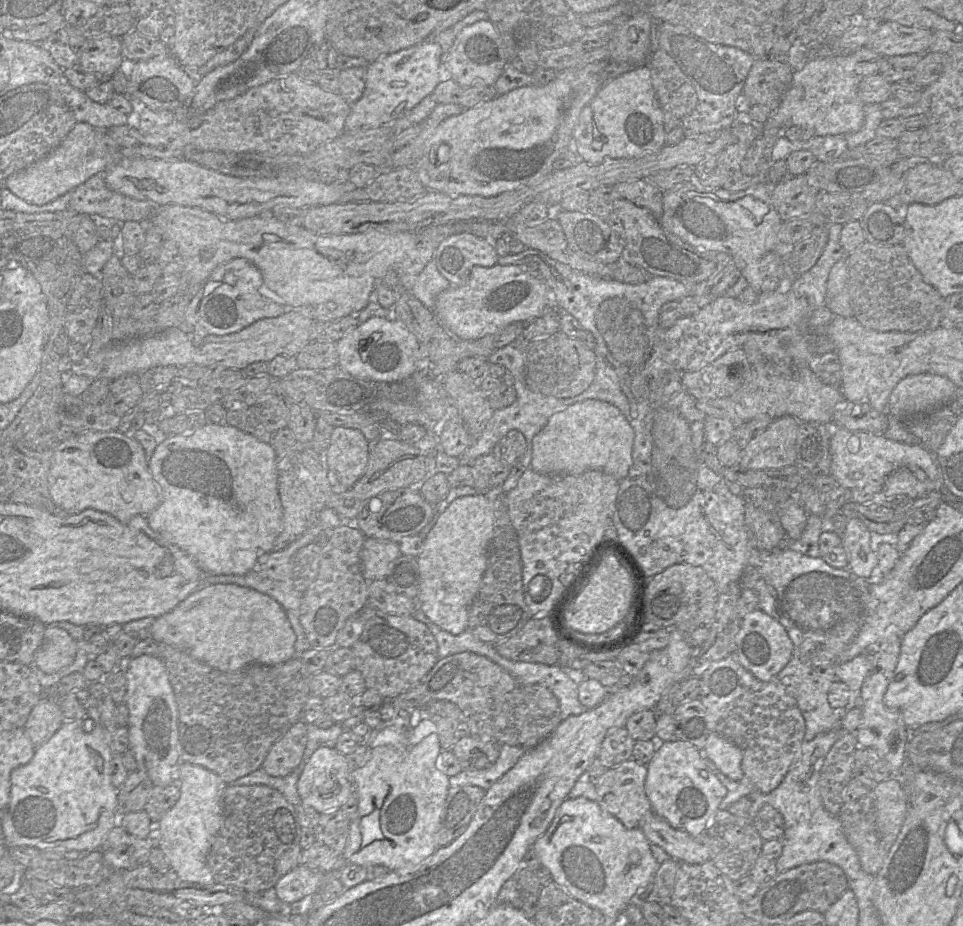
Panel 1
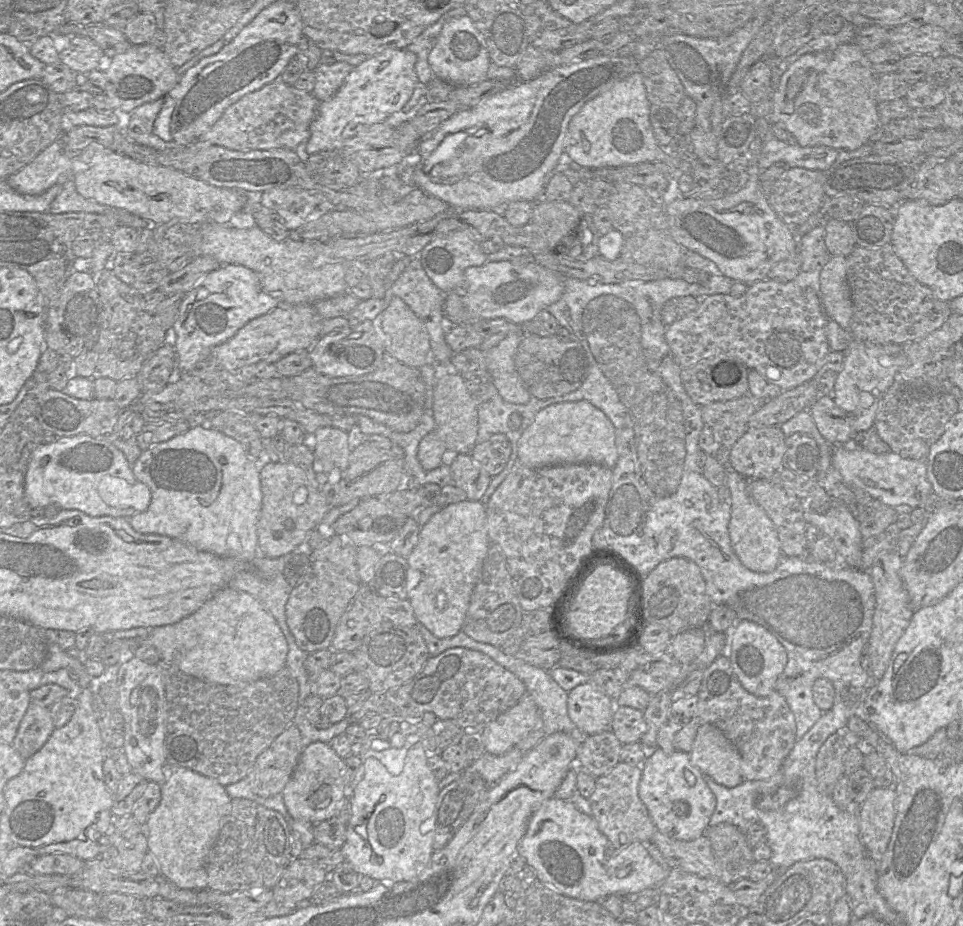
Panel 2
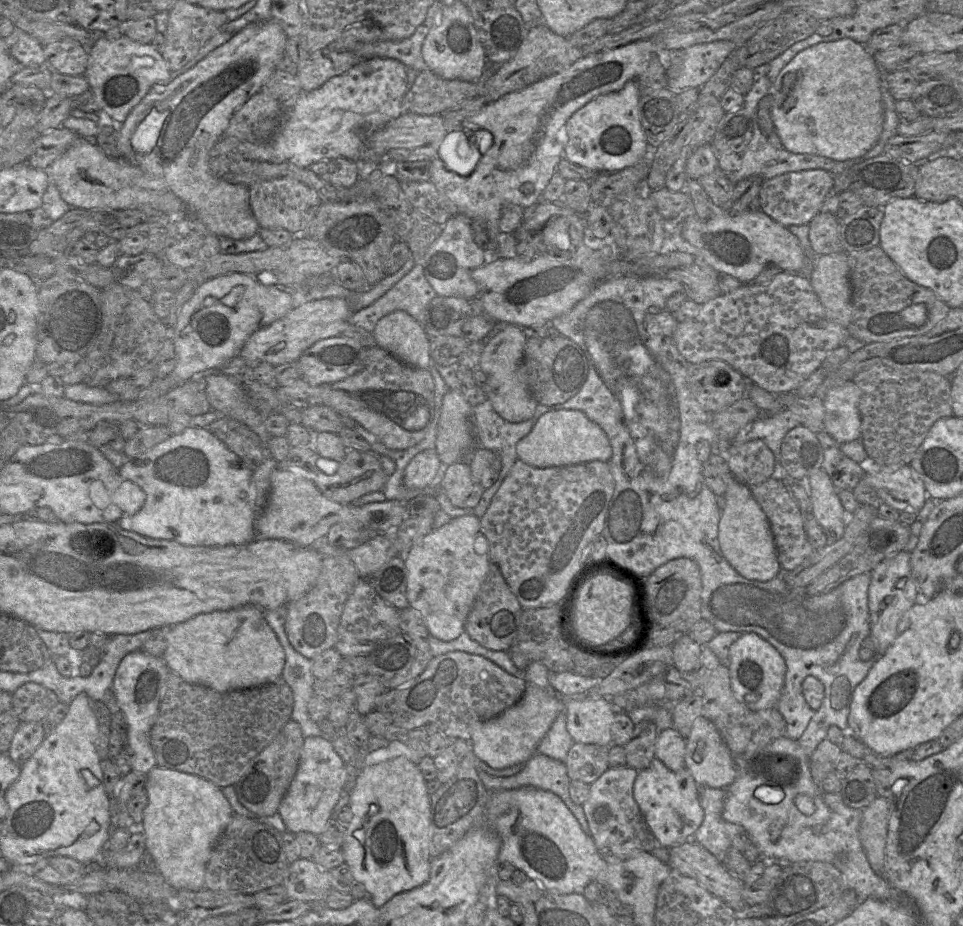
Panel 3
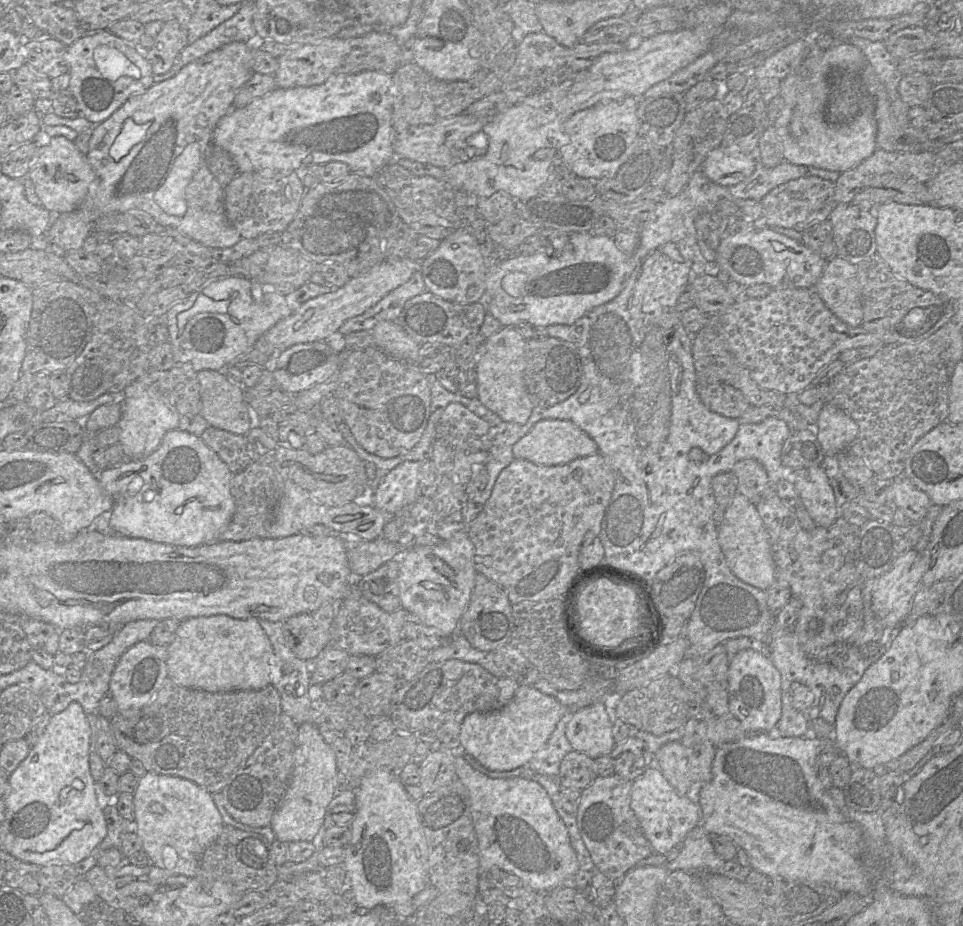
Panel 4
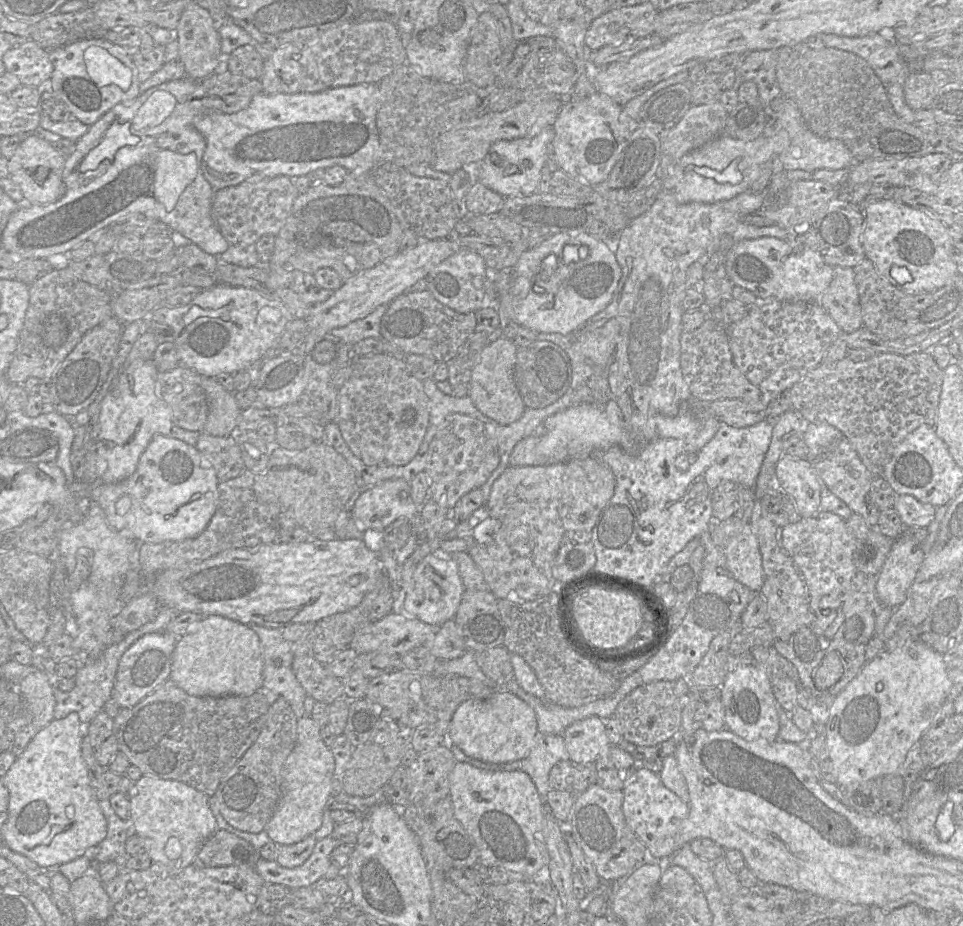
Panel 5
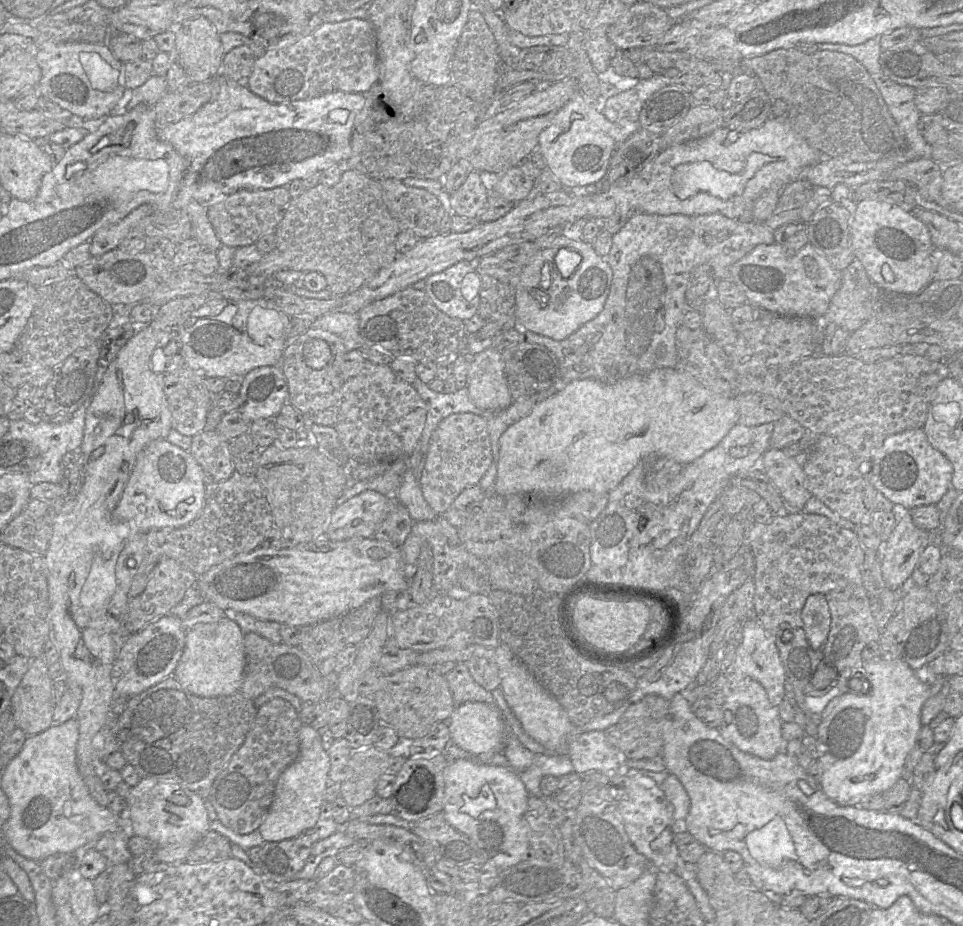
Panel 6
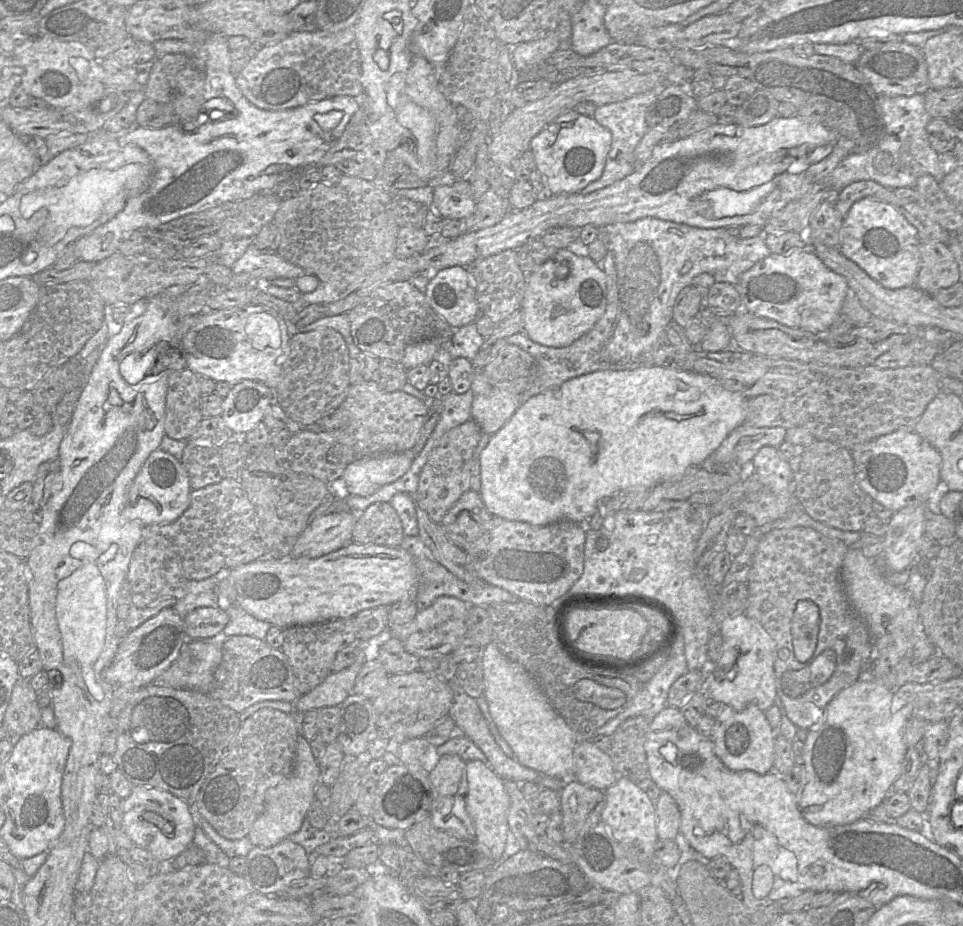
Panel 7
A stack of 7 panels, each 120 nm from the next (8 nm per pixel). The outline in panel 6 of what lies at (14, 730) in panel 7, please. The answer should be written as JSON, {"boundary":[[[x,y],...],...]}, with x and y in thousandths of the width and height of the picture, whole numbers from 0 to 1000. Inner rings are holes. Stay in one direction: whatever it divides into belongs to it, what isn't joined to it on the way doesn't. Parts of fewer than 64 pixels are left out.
{"boundary":[[[45,707],[32,712],[31,720],[16,744],[9,765],[17,785],[23,787],[28,795],[40,793],[55,782],[57,759],[54,739],[55,735],[50,729],[50,719],[45,712]]]}

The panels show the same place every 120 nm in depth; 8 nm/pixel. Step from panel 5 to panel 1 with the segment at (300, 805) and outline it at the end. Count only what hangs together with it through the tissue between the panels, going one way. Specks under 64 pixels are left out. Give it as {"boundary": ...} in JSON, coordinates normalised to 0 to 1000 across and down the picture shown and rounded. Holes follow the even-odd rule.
{"boundary":[[[332,807],[328,809],[310,838],[308,854],[313,866],[324,871],[331,879],[354,874],[367,855],[366,835],[359,816],[348,808]]]}

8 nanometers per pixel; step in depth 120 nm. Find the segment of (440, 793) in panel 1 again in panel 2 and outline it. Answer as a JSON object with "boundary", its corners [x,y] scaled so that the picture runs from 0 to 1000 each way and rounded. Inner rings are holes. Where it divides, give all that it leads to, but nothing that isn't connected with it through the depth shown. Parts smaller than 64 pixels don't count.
{"boundary":[[[438,800],[426,808],[420,830],[413,837],[407,836],[393,819],[380,819],[377,838],[371,846],[362,850],[366,882],[361,889],[359,905],[354,915],[358,930],[366,933],[372,943],[383,946],[395,954],[432,949],[444,934],[451,920],[453,868],[458,853],[456,843],[444,826],[444,813]]]}

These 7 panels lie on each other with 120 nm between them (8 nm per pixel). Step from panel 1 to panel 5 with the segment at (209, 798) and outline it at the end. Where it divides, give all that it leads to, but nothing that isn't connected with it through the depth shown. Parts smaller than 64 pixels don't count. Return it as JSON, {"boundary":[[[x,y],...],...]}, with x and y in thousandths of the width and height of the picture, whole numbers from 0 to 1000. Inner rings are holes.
{"boundary":[[[147,837],[139,847],[138,856],[134,860],[138,898],[148,907],[150,919],[158,931],[169,933],[179,944],[185,944],[200,933],[210,911],[226,896],[224,884],[217,871],[217,861],[188,843],[161,838]]]}

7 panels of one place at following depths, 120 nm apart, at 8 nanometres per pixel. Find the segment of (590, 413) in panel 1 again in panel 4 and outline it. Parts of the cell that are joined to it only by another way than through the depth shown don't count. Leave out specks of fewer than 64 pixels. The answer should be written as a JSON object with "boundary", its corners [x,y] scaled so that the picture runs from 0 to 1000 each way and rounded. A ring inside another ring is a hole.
{"boundary":[[[562,454],[533,482],[535,496],[544,496],[558,502],[577,503],[596,496],[621,489],[619,477],[591,454]]]}

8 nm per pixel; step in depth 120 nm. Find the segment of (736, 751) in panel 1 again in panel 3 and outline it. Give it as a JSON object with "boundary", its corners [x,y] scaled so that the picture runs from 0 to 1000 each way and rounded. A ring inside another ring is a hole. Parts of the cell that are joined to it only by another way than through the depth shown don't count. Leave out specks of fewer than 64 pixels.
{"boundary":[[[730,773],[721,778],[717,793],[712,798],[710,828],[717,834],[724,848],[737,851],[754,852],[764,839],[763,819],[740,781]]]}

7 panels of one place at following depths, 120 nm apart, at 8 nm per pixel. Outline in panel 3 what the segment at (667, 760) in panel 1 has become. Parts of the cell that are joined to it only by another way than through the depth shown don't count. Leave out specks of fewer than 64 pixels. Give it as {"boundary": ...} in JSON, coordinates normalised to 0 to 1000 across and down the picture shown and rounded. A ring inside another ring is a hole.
{"boundary":[[[678,819],[675,826],[661,836],[657,860],[684,914],[697,916],[718,907],[730,888],[725,848],[711,829],[697,833],[684,820]]]}

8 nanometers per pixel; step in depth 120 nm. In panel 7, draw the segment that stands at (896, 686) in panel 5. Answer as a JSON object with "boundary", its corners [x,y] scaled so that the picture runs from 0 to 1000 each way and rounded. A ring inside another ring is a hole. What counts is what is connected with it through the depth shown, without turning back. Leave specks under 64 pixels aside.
{"boundary":[[[891,732],[864,754],[850,778],[839,787],[834,813],[836,848],[829,861],[829,869],[841,890],[860,892],[888,888],[900,881],[925,855],[943,809],[938,799],[938,787],[947,771],[946,761],[940,761],[930,770],[925,769],[928,746],[910,733]]]}

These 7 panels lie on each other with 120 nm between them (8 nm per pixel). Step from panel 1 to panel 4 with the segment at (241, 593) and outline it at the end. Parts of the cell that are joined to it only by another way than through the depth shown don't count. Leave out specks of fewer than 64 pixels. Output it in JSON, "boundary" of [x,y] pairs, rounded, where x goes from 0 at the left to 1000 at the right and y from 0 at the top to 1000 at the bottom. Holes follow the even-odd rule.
{"boundary":[[[223,664],[188,671],[173,705],[174,732],[192,743],[229,748],[269,746],[281,740],[283,701],[266,667]]]}

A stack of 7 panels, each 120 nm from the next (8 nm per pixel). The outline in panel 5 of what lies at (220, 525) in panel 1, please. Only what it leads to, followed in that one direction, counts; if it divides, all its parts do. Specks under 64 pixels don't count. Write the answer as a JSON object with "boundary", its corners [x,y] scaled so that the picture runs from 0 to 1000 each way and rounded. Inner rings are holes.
{"boundary":[[[161,469],[145,492],[140,510],[123,522],[76,519],[70,529],[77,539],[92,538],[108,552],[114,569],[133,572],[144,585],[189,584],[209,577],[226,543],[227,518],[218,500],[201,482]]]}

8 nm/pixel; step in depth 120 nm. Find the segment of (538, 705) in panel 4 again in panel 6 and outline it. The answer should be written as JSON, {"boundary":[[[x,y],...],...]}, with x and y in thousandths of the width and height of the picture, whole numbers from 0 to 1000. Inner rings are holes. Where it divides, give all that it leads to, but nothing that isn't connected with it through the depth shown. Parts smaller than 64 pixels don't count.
{"boundary":[[[488,757],[472,762],[465,784],[468,802],[491,815],[522,811],[528,795],[518,766],[502,758]]]}

